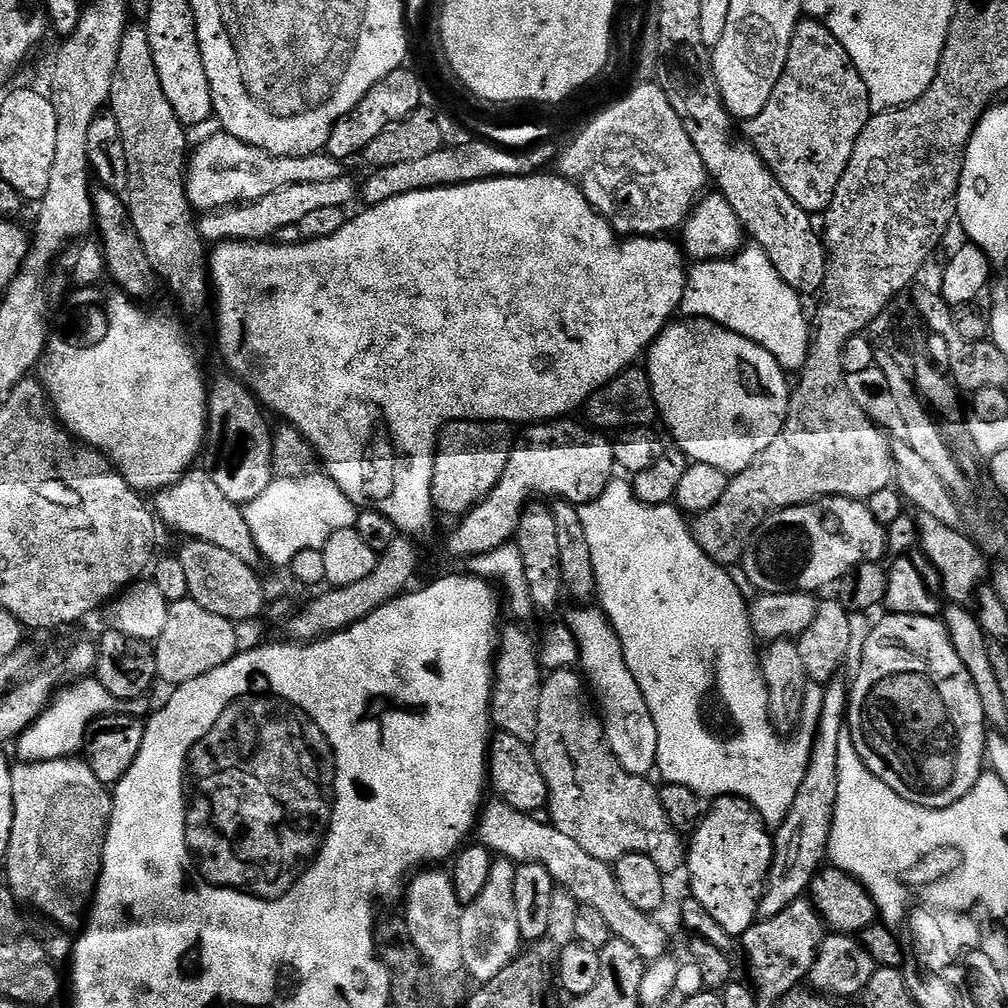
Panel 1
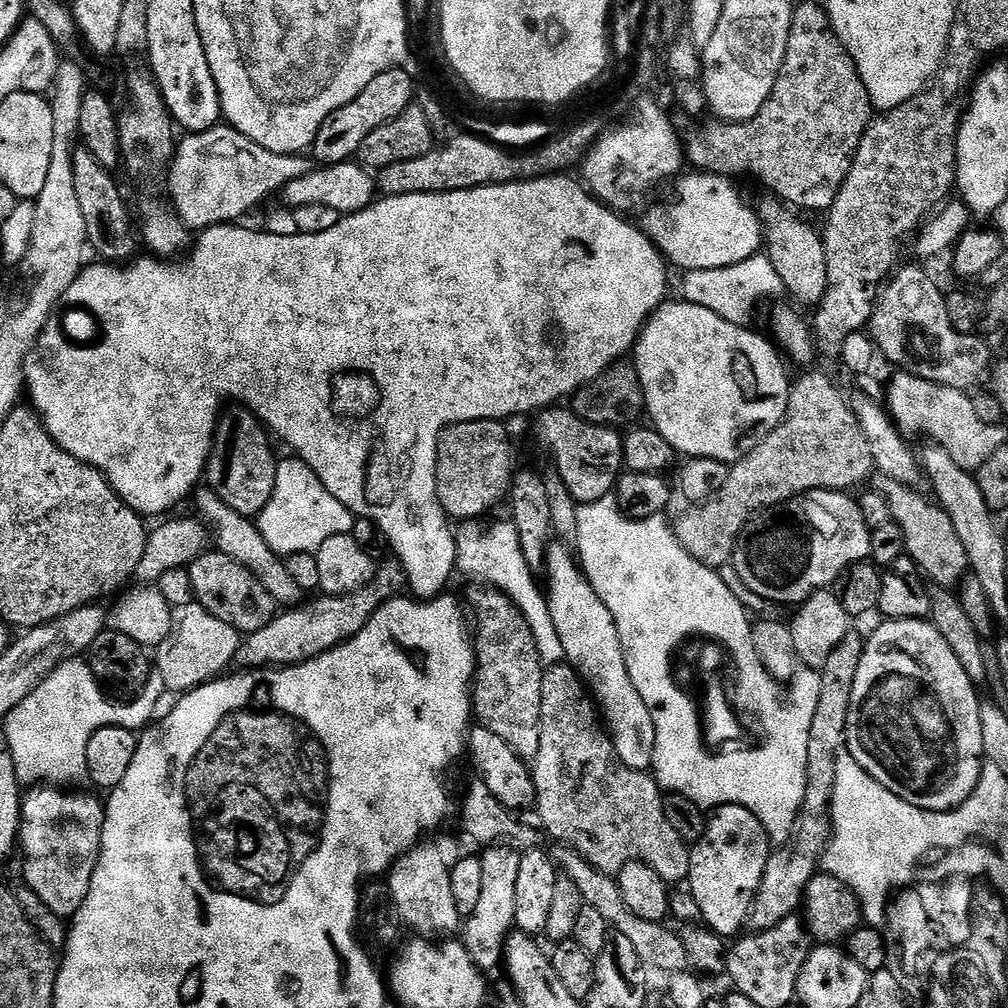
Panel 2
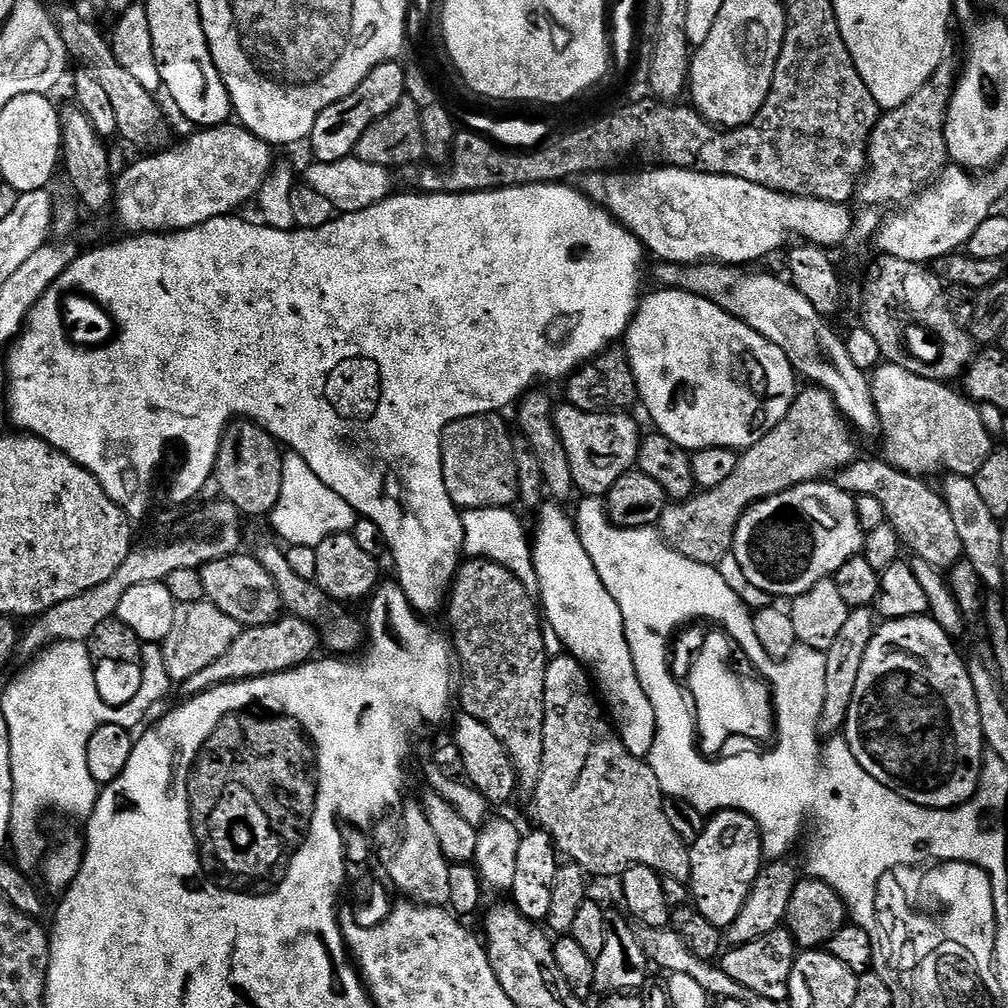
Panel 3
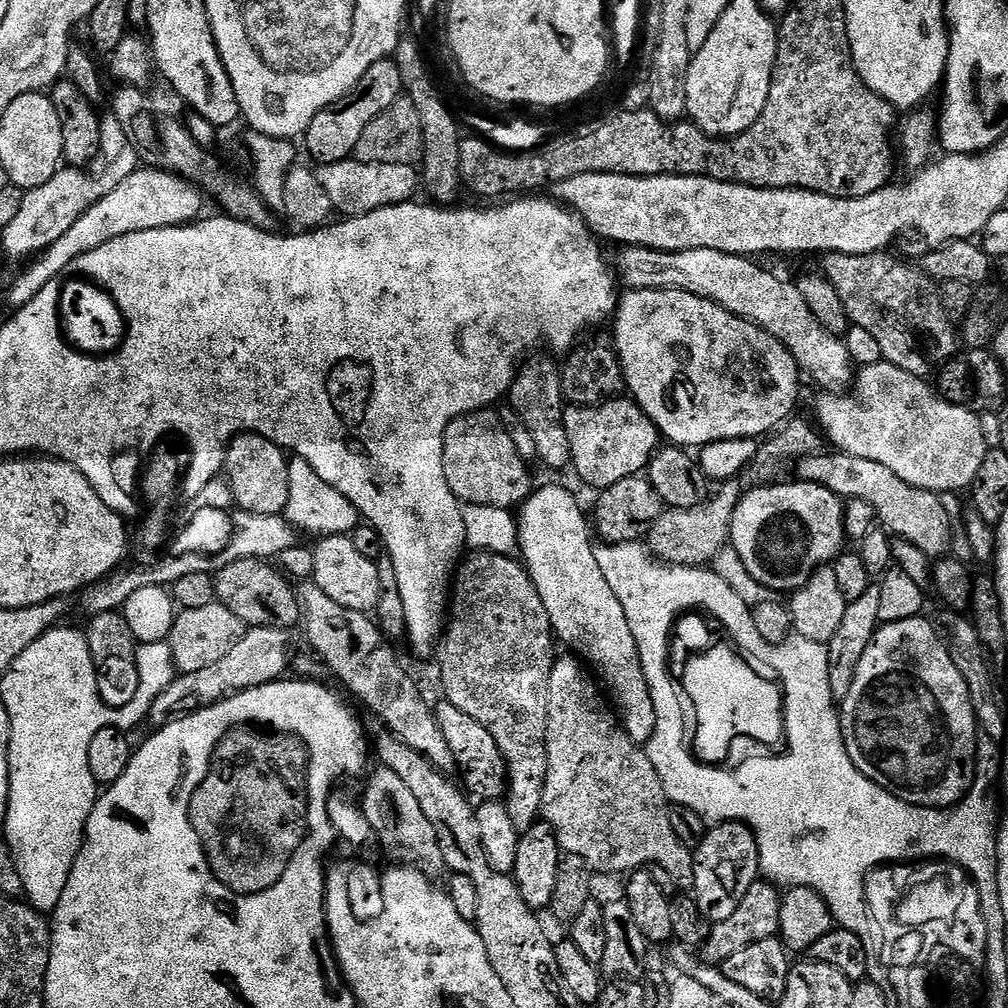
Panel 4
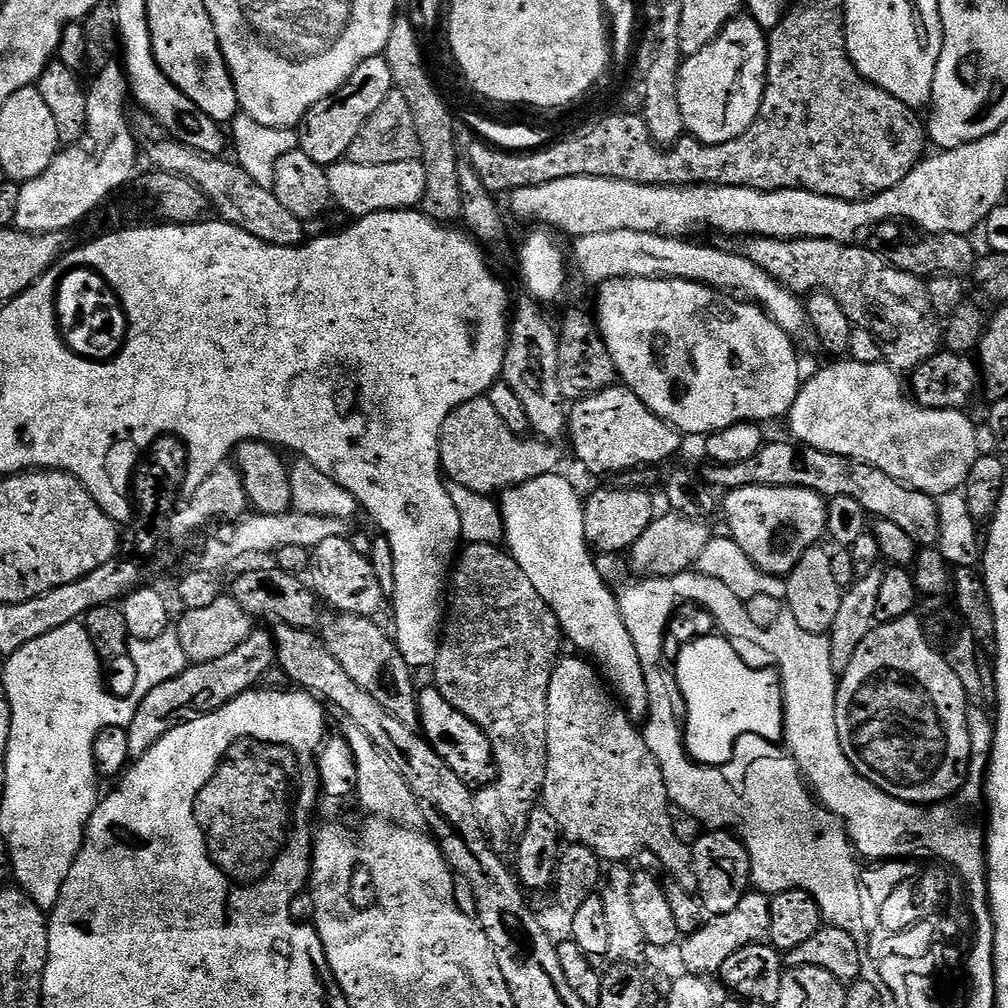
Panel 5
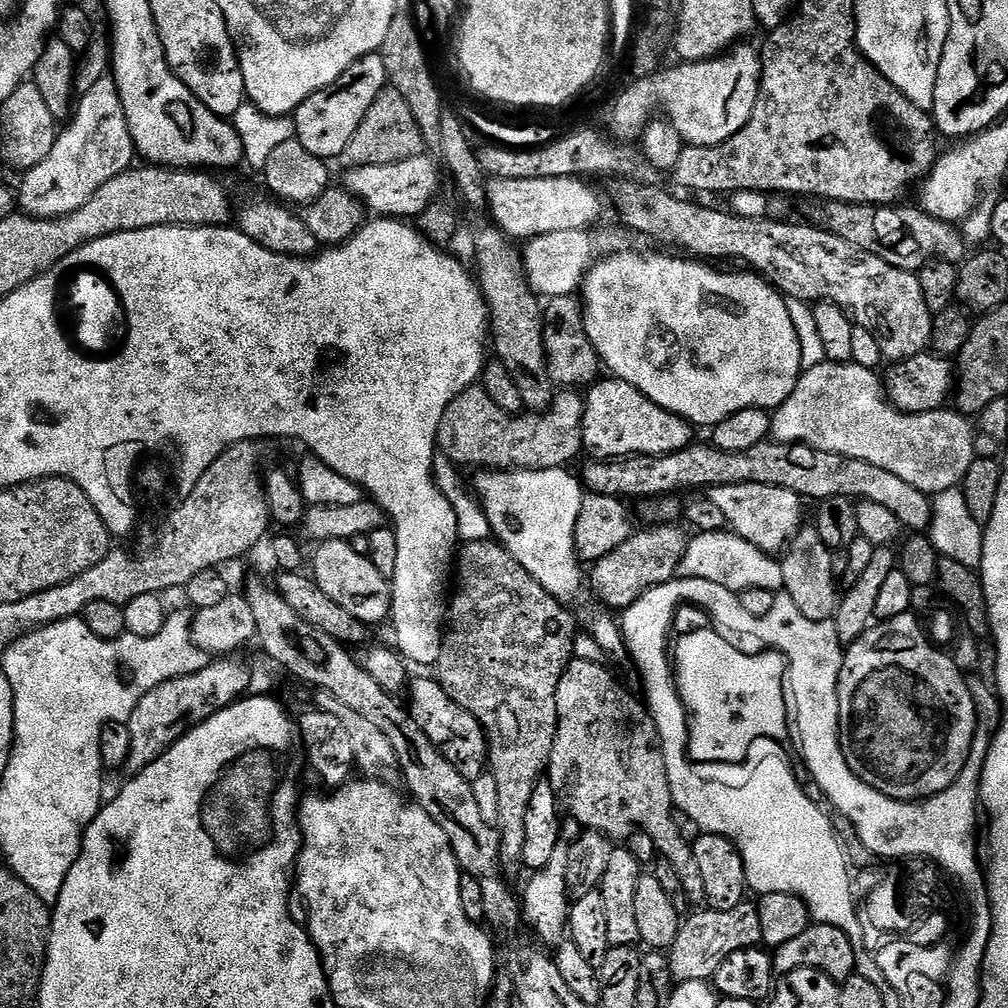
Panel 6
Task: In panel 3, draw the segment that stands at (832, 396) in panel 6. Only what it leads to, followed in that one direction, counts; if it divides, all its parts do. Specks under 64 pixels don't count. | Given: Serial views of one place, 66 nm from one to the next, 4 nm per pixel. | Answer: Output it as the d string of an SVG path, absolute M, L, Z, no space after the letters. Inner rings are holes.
M881 363L871 373L872 393L878 406L880 432L889 464L921 478L931 472L975 477L992 453L994 438L982 426L980 409L947 383L910 374L897 364Z

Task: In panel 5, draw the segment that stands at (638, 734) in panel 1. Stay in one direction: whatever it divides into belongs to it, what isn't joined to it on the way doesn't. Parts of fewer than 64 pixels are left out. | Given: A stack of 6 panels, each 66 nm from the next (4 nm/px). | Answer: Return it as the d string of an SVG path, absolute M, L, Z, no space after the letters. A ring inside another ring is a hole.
M560 475L539 476L530 482L507 489L499 497L507 551L516 559L518 566L522 566L526 578L530 578L530 582L534 585L534 590L542 594L546 606L550 606L550 610L556 615L567 643L569 640L577 648L573 648L577 653L583 654L595 665L606 681L607 687L615 693L624 711L633 720L647 721L650 690L646 690L646 674L642 674L642 662L638 662L638 650L634 650L634 638L630 638L630 630L626 630L617 593L608 589L599 566L592 561L593 553L584 533L585 501L582 496L580 500L575 486Z

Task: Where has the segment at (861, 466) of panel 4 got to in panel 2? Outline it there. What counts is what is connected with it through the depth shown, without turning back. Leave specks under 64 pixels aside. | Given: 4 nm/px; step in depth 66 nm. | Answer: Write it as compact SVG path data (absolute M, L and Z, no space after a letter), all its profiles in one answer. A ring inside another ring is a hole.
M877 475L875 491L882 494L890 502L892 523L897 524L904 535L904 550L925 577L935 587L955 589L965 576L969 575L970 567L965 547L958 538L958 530L954 530L954 522L950 522L950 514L931 499L929 501L919 491L919 487L910 484L899 484L894 478Z

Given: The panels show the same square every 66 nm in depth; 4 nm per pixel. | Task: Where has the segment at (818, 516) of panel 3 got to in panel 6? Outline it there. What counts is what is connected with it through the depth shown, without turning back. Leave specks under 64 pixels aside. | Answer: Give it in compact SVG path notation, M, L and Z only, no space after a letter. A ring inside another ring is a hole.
M735 484L711 489L710 495L714 506L726 514L727 527L766 553L783 553L796 533L801 531L800 519L804 516L805 505L796 492L765 484Z

